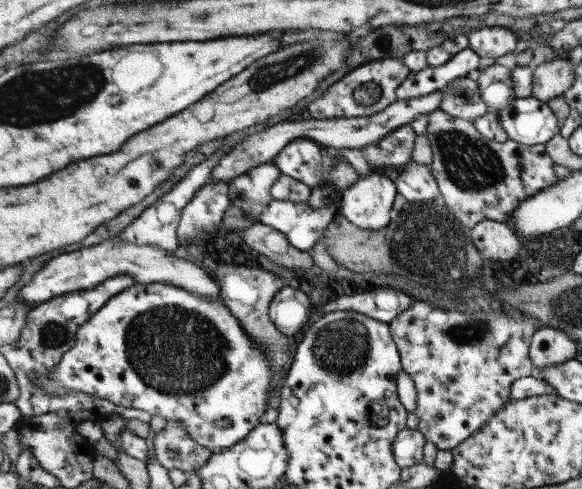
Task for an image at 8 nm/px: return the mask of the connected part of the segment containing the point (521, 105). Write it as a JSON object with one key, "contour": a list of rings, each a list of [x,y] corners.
{"contour":[[[531,96],[515,98],[509,105],[495,110],[508,139],[523,145],[545,145],[558,134],[557,117],[546,101]]]}

